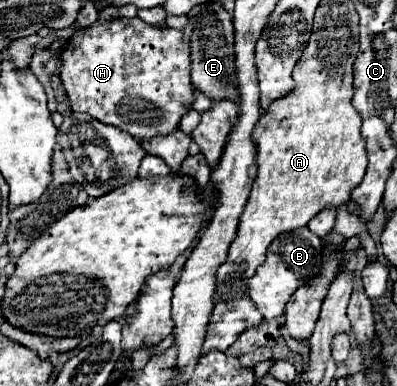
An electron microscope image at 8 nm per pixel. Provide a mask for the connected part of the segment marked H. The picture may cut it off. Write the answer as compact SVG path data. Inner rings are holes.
M139 17L133 19L111 19L111 21L97 21L91 27L75 33L67 41L61 61L61 81L67 91L67 99L73 111L89 113L93 119L101 123L115 125L131 133L135 139L151 139L159 135L171 133L171 129L179 129L181 117L191 109L195 87L191 85L191 29L195 27L195 17L179 29L159 29L141 21Z

